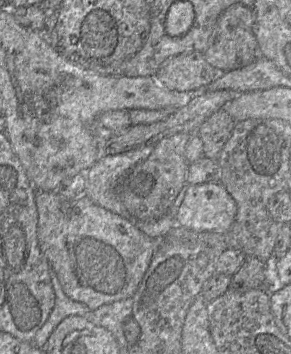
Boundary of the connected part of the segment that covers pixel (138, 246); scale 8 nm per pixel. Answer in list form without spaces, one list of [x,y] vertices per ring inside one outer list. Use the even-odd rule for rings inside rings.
[[[36,190],[35,203],[38,212],[39,248],[47,258],[67,297],[86,305],[90,311],[105,304],[132,298],[158,248],[158,240],[143,233],[130,220],[95,204],[85,194],[68,200],[57,192]]]

